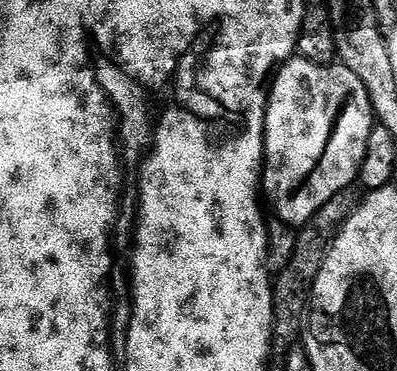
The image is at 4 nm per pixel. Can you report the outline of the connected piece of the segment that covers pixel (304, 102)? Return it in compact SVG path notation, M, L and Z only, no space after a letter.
M292 58L274 73L269 84L267 117L263 135L261 192L271 208L287 224L302 226L318 213L329 198L348 191L356 183L366 156L373 127L373 113L365 85L341 62L328 65L314 59Z

